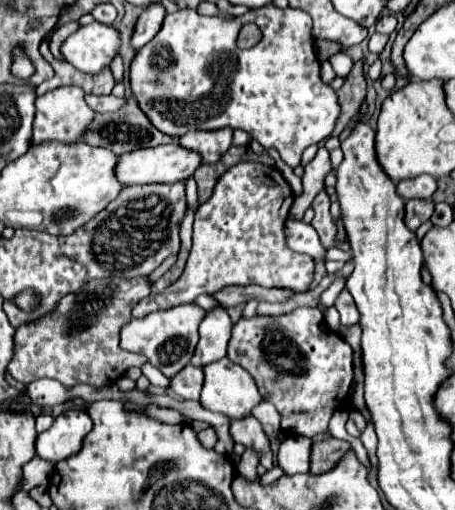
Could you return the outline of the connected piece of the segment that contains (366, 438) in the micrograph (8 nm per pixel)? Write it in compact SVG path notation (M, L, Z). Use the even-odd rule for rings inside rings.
M367 422L365 430L360 435L360 440L367 450L372 465L377 468L378 460L375 453L377 448L377 435L372 422Z

